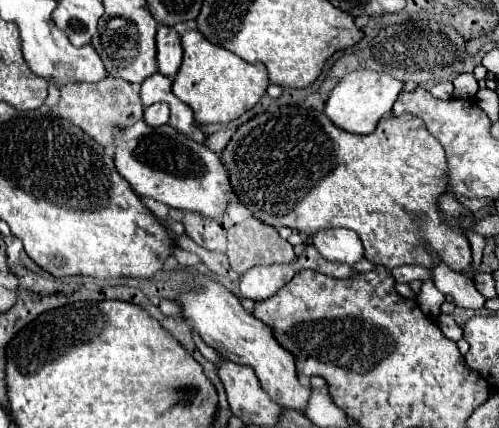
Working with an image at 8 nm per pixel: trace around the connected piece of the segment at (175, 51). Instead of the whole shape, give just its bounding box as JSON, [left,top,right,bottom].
[157,27,183,79]

